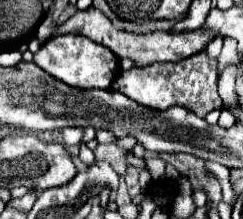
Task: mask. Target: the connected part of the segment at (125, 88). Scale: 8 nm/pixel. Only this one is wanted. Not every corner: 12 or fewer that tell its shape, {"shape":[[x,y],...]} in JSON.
{"shape":[[217,61],[119,71],[111,89],[145,107],[179,105],[199,117],[223,107]]}

